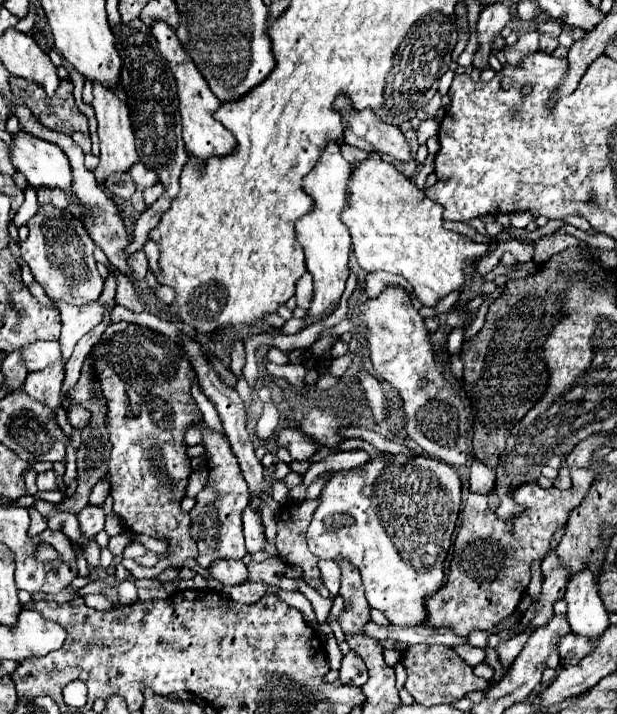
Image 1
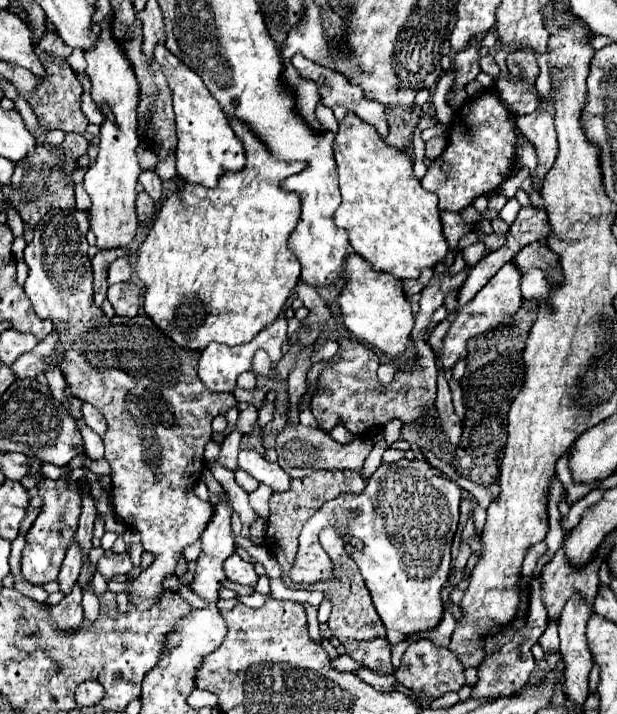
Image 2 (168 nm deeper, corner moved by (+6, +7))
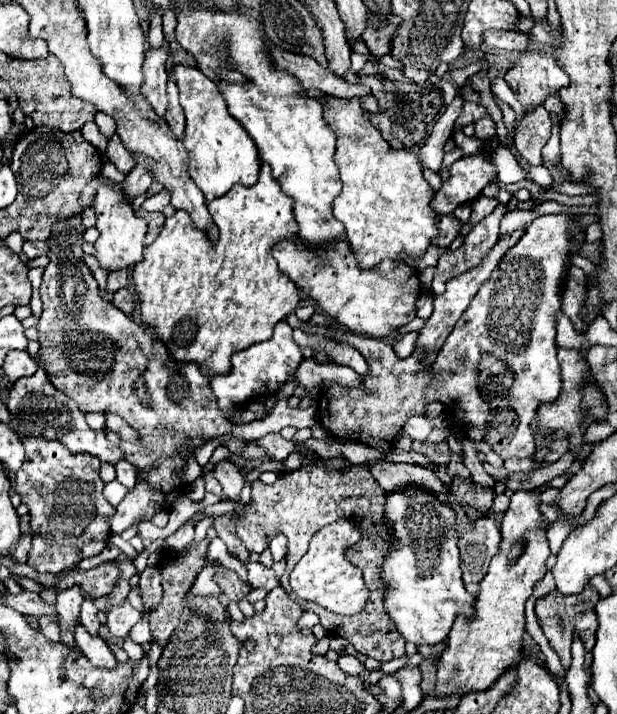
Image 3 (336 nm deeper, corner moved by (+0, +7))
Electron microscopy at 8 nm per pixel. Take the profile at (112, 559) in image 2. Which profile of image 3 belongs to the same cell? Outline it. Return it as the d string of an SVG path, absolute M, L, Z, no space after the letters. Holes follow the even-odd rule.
M100 564L92 570L74 570L66 576L58 576L54 590L62 592L62 588L70 588L70 584L78 584L82 588L84 598L100 598L110 594L120 570L114 564Z

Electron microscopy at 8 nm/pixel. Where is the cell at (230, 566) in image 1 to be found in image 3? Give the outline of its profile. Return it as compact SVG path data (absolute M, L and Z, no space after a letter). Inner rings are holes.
M248 562L246 568L248 568L248 582L252 588L264 588L266 592L270 592L272 588L280 586L280 580L276 578L272 568L262 566L260 562Z

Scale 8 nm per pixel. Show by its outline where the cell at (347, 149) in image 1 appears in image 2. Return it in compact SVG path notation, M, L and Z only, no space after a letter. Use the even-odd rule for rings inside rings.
M321 103L318 104L316 107L316 117L327 131L337 133L339 124L330 108L325 107Z

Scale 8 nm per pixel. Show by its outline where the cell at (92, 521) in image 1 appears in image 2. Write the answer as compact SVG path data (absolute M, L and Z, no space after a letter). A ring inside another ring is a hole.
M74 538L72 544L68 546L68 552L66 552L66 558L62 562L62 568L60 568L60 574L58 574L58 582L60 582L60 590L64 594L68 594L74 586L74 582L78 580L78 574L80 574L80 568L82 568L82 550L80 550L80 544L78 540Z

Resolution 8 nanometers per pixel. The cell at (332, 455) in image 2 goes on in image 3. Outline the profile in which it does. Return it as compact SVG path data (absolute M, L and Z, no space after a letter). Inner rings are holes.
M374 460L368 464L372 476L388 494L416 486L426 492L434 492L434 496L438 496L442 502L448 500L448 488L438 480L438 476L430 468L412 464L392 464L386 460Z

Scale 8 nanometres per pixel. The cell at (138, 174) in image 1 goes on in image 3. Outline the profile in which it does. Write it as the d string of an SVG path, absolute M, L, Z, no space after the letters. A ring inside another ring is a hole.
M162 190L156 196L146 198L142 208L148 210L148 212L162 212L164 216L172 216L176 212L176 208L170 204L170 192L166 192L166 190Z

